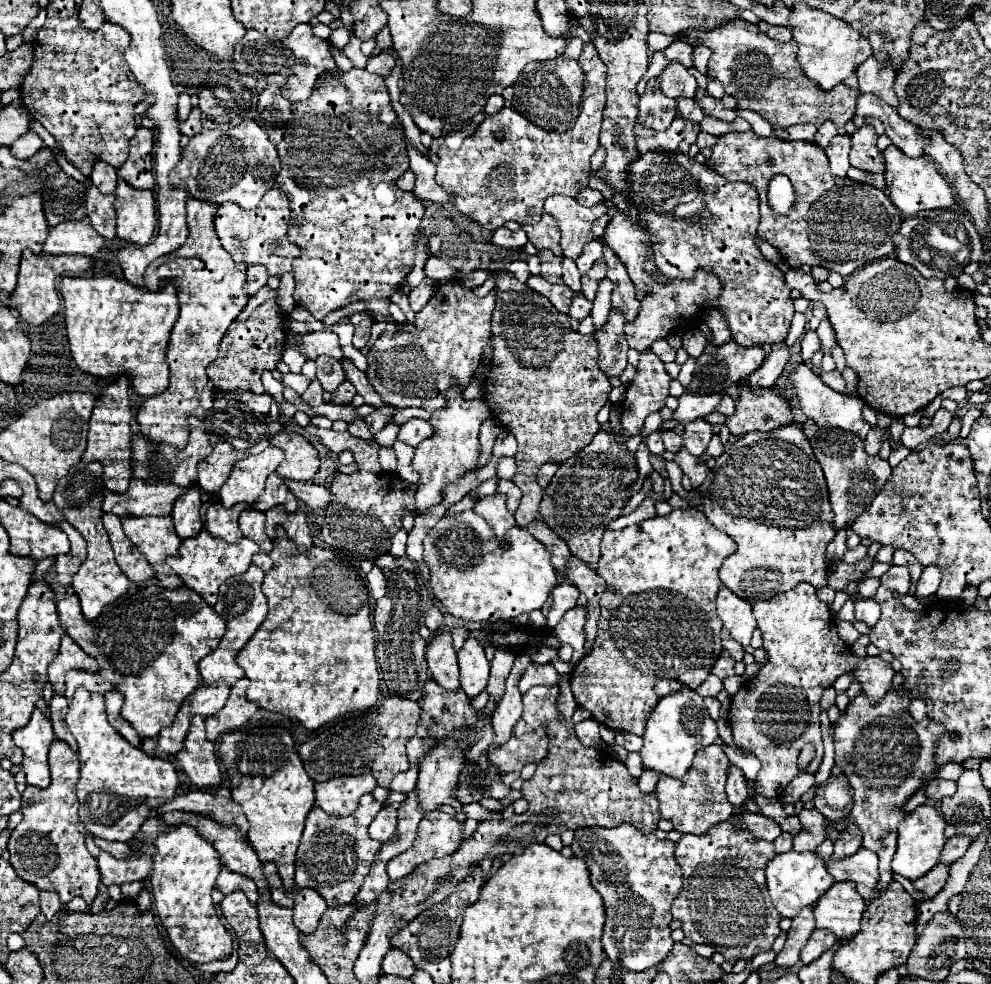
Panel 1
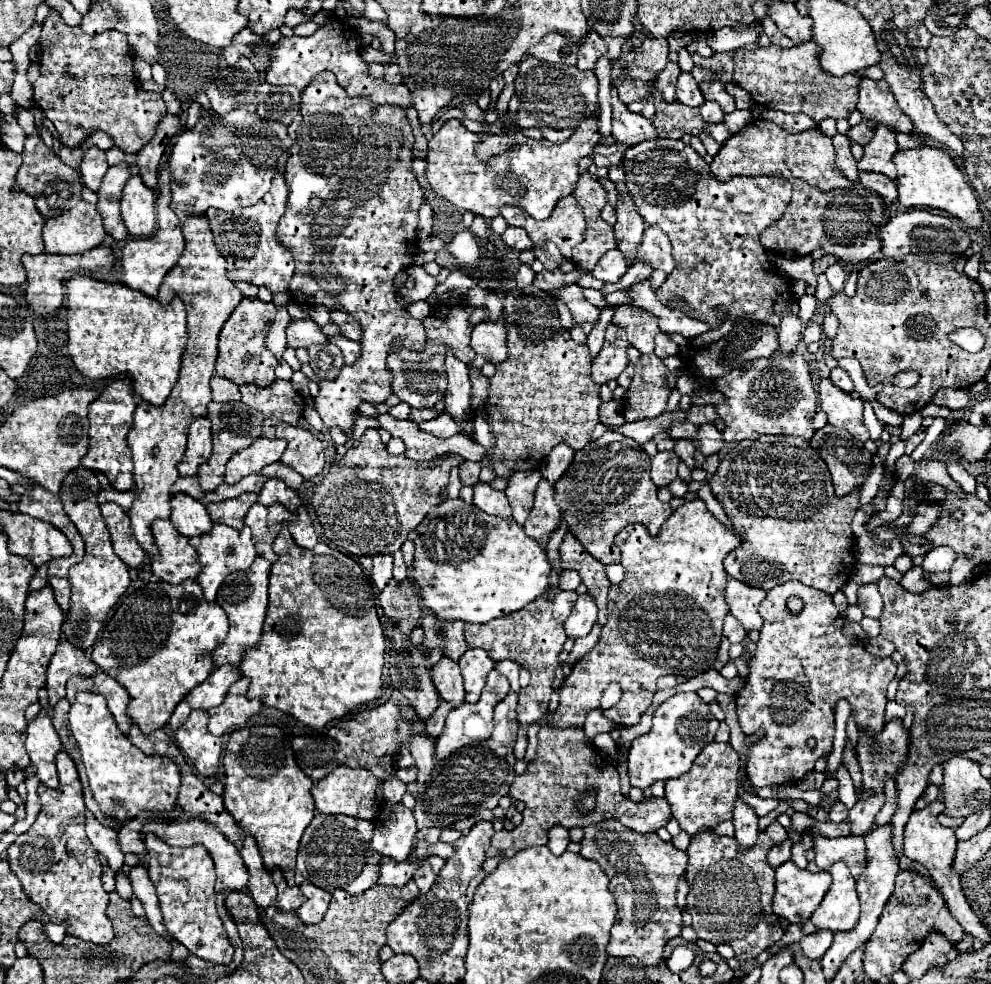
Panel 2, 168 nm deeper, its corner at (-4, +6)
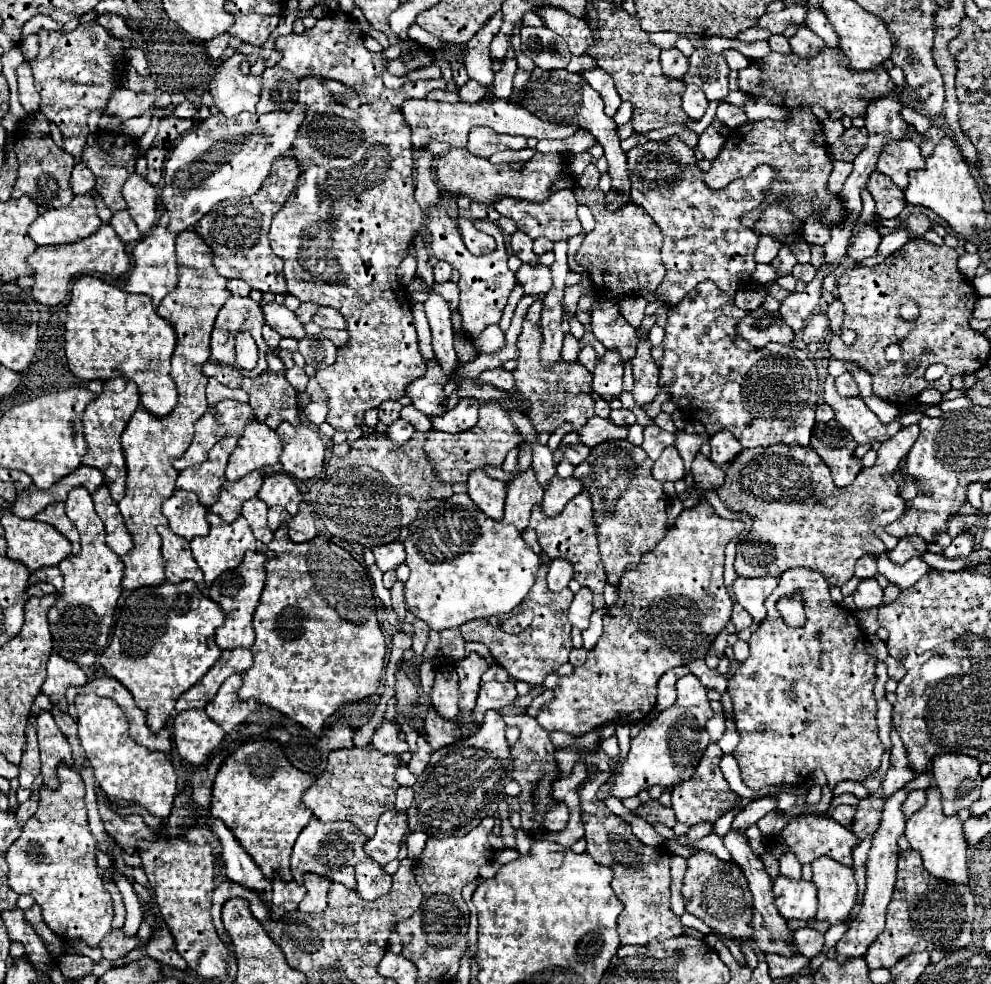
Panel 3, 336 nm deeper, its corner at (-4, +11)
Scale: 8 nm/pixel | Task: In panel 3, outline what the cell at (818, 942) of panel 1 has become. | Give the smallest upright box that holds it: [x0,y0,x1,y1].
[792,927,824,959]

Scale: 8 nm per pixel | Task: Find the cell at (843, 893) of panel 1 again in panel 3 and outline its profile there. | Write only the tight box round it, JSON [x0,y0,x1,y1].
[812,857,856,925]

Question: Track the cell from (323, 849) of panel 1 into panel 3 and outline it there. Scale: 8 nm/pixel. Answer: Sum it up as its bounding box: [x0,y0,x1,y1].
[290,819,368,889]

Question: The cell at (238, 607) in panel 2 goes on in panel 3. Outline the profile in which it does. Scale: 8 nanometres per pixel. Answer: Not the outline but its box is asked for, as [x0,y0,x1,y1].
[208,551,266,649]

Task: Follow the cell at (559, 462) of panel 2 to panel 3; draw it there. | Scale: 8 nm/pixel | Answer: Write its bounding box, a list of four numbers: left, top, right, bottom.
[564,445,588,465]

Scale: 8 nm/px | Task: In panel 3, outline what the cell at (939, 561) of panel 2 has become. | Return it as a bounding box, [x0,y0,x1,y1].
[944,533,974,559]

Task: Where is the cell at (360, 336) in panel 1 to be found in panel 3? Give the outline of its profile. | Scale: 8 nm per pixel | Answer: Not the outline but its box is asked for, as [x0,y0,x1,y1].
[312,307,346,329]

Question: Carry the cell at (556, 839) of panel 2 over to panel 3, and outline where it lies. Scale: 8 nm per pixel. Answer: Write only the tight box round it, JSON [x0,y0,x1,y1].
[544,803,568,831]

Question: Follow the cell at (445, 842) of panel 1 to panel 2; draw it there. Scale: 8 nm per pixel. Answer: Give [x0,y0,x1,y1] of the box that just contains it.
[378,854,420,886]

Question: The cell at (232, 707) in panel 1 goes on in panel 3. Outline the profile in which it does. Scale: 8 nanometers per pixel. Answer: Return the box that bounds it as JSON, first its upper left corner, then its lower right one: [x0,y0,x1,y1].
[204,675,256,733]

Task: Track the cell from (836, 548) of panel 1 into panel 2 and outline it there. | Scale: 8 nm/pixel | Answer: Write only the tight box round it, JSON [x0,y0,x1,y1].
[860,456,882,504]

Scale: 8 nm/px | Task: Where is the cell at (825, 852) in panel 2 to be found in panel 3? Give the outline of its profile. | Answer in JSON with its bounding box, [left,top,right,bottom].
[768,815,860,867]

